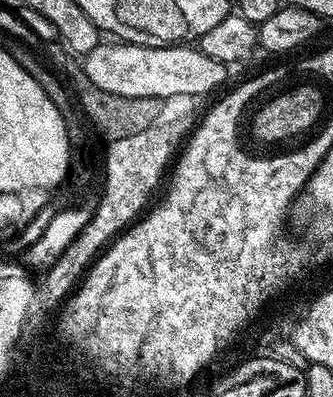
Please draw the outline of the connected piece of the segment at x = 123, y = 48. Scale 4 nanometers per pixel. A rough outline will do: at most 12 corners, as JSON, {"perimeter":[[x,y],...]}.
{"perimeter":[[101,42],[93,88],[126,98],[202,98],[229,69],[196,46]]}

